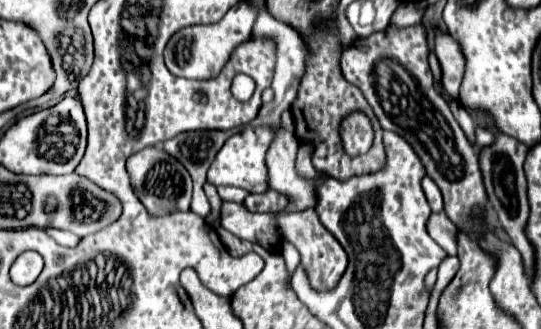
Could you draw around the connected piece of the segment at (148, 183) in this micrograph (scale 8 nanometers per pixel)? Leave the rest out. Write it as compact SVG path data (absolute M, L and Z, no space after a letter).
M161 146L143 148L141 152L135 152L127 160L127 172L131 176L131 186L135 196L141 200L141 204L147 208L151 216L165 216L171 212L187 212L191 204L191 176L183 168L181 162L177 162L173 156L169 156Z

